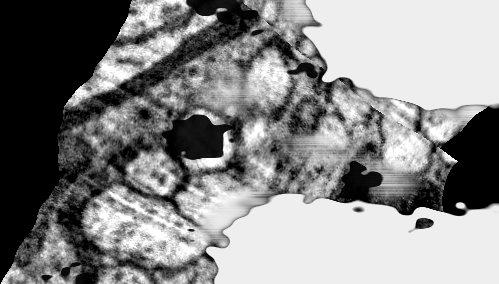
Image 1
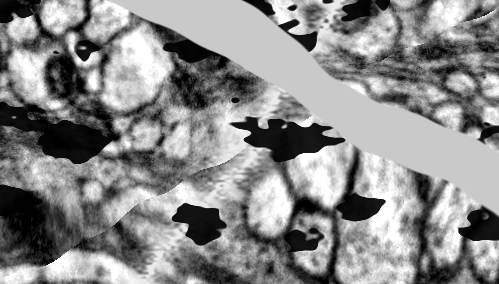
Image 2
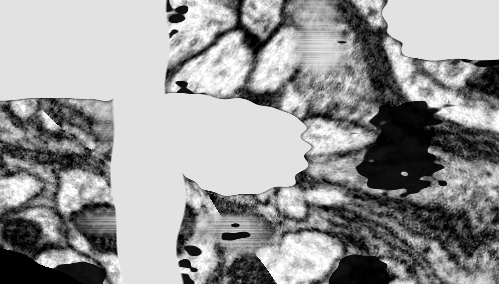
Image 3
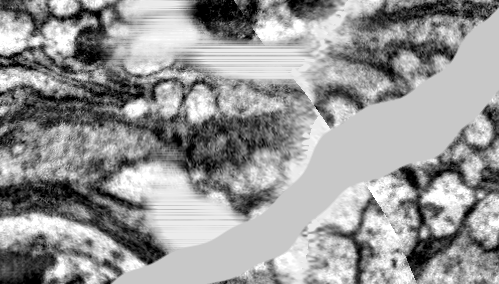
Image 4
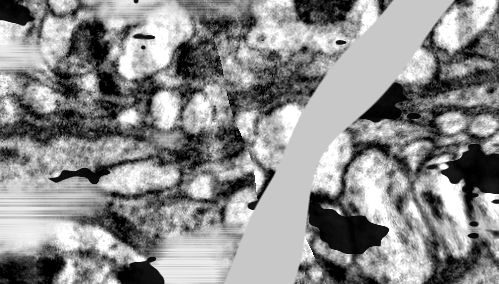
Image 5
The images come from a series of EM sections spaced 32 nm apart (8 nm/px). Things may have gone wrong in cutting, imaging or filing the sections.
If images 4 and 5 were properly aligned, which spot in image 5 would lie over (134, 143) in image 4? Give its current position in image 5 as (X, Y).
(132, 148)

